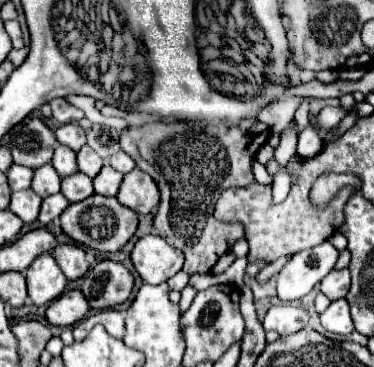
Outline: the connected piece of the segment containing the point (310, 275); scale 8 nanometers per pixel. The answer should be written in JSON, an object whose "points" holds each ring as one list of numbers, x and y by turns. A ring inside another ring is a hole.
{"points":[[331,242,297,252,277,274,277,296,283,302,309,294,333,268,339,252]]}

